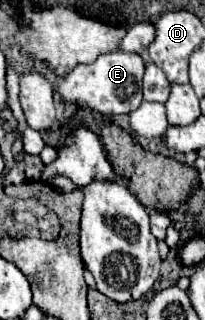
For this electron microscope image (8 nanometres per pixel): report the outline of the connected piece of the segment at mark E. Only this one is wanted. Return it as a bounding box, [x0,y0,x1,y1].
[60,53,144,115]

